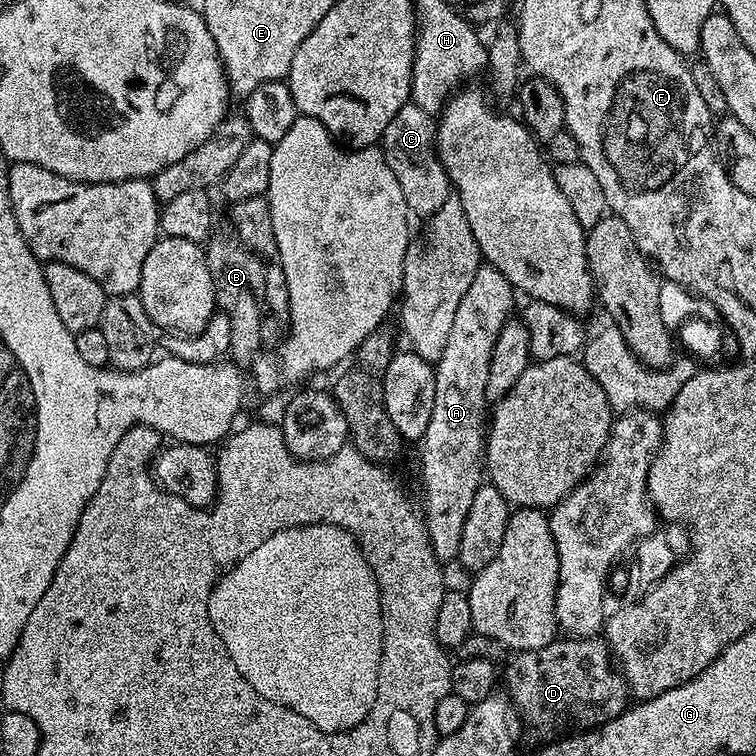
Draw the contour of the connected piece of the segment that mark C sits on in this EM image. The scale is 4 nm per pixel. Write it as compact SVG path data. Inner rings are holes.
M409 102L398 110L398 114L394 114L390 126L386 126L382 141L384 157L390 170L394 170L394 178L398 178L398 186L402 186L409 209L421 218L431 216L450 195L450 181L436 151L437 127L433 113Z

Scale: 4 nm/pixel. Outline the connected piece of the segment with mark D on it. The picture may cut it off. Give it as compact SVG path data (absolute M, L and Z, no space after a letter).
M557 638L538 650L516 652L513 657L502 668L503 691L524 723L525 738L535 746L599 728L629 707L628 684L614 667L612 654L603 639Z

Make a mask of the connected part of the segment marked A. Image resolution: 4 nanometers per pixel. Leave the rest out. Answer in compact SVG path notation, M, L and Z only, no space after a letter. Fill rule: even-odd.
M487 262L481 263L480 269L474 274L474 282L470 282L462 302L458 302L454 323L446 338L446 350L442 350L442 358L434 364L434 410L430 414L430 426L426 426L426 434L418 441L418 448L420 472L424 475L424 504L428 507L422 512L422 524L432 552L441 562L457 559L458 546L462 542L462 525L466 522L466 513L470 511L470 502L474 502L476 489L482 483L482 455L486 450L486 374L490 374L490 354L494 350L494 342L498 342L502 326L506 326L513 315L515 295L517 293L512 283L497 268Z

